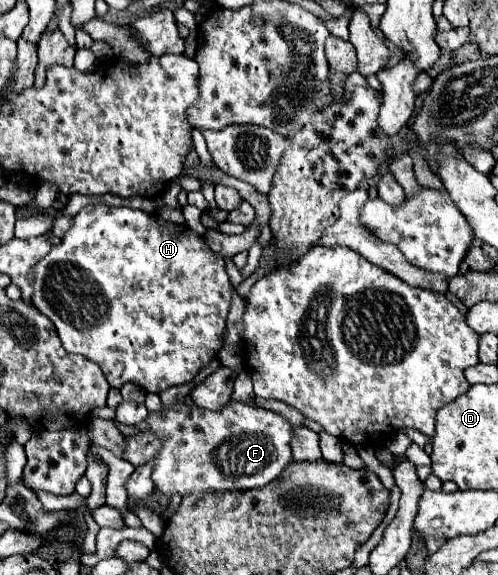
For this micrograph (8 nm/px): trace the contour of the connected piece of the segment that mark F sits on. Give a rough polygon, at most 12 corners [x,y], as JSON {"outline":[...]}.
{"outline":[[263,407],[151,413],[153,483],[223,493],[291,463],[291,423]]}

